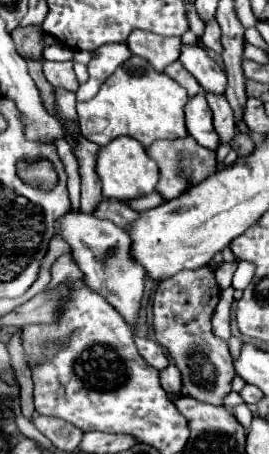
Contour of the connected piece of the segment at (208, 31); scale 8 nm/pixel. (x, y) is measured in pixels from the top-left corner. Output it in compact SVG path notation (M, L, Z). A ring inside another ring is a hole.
M209 19L205 23L205 33L203 33L201 41L207 49L213 49L213 51L221 53L221 49L223 49L221 47L221 29L219 29L219 23L215 19Z

